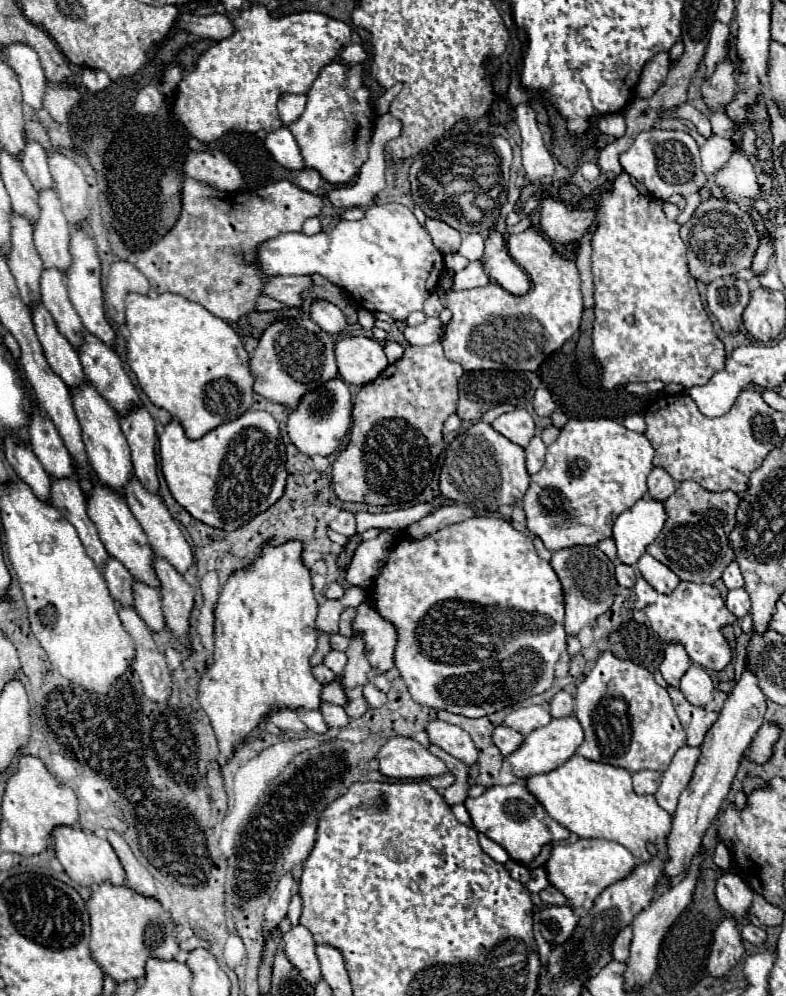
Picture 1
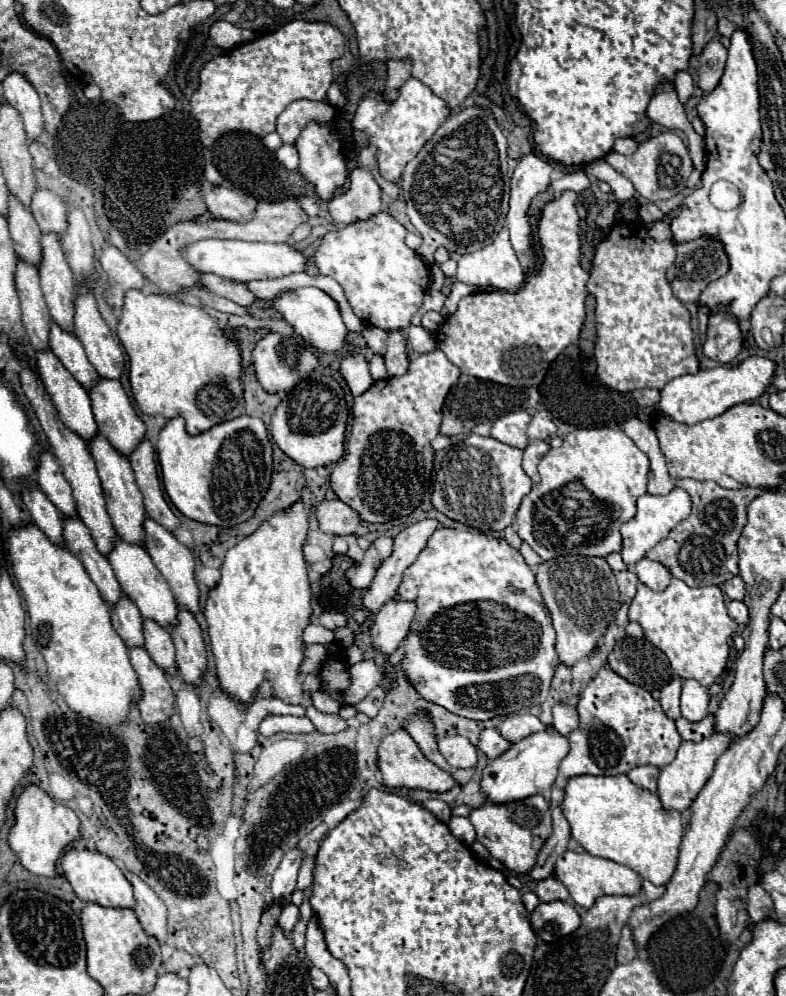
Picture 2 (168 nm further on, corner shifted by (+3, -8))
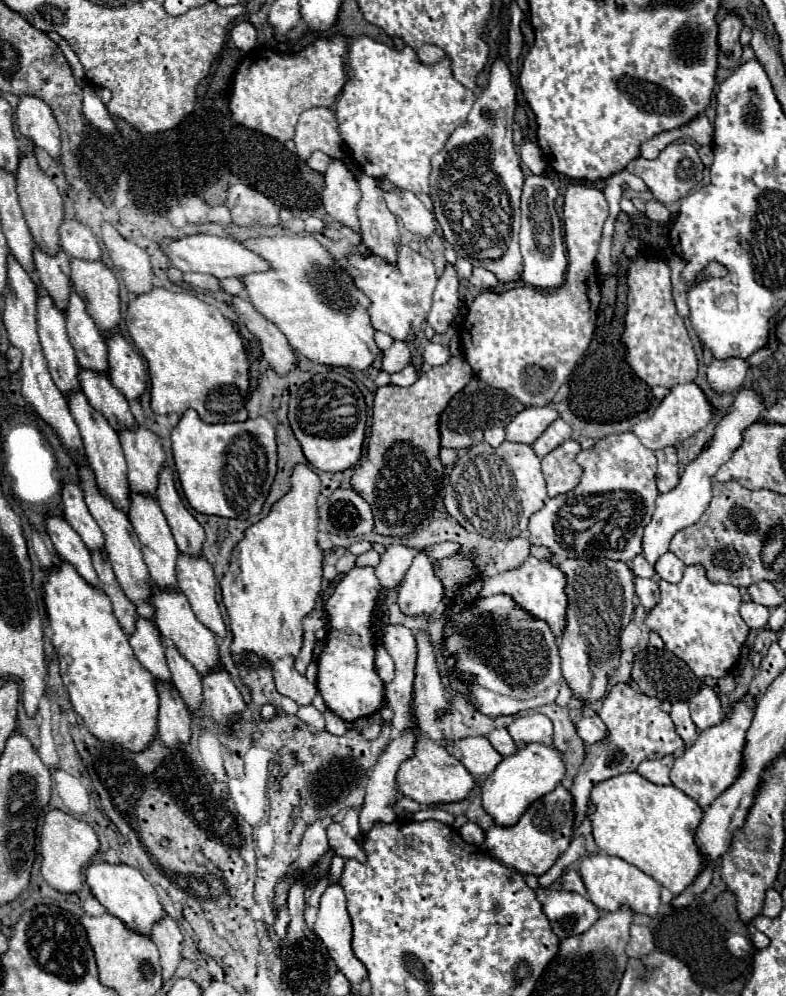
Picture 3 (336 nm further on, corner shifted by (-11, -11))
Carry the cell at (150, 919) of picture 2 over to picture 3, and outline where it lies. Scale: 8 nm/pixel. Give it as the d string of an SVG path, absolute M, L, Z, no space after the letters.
M165 916L161 922L157 922L157 924L153 926L151 940L157 944L159 954L161 954L163 980L169 980L169 978L175 974L179 962L183 960L183 958L181 958L183 936L181 936L175 920L169 918L169 916Z

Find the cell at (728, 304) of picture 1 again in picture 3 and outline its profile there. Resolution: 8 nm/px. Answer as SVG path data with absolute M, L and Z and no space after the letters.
M729 358L727 362L711 362L707 368L707 382L717 394L729 394L737 390L747 376L747 362L739 358Z

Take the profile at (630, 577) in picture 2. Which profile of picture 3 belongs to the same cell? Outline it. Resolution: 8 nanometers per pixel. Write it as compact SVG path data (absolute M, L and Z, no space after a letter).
M635 578L635 592L641 606L647 610L659 602L659 584L653 578Z

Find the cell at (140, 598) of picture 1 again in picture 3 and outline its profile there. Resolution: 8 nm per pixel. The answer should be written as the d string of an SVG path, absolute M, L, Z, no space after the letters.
M167 646L165 650L167 664L171 670L171 682L181 694L185 706L189 712L197 712L203 702L203 692L201 692L201 676L197 670L179 654L175 646Z

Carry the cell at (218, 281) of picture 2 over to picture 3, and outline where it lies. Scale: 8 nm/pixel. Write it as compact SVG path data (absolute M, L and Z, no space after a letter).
M183 274L183 280L193 288L201 288L201 290L209 290L209 292L221 290L217 278L211 274Z

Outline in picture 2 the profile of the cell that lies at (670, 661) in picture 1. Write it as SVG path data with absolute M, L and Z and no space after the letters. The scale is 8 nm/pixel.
M673 675L671 681L661 689L661 707L663 711L671 717L671 719L677 719L681 713L679 713L679 697L681 697L681 683L683 679Z

